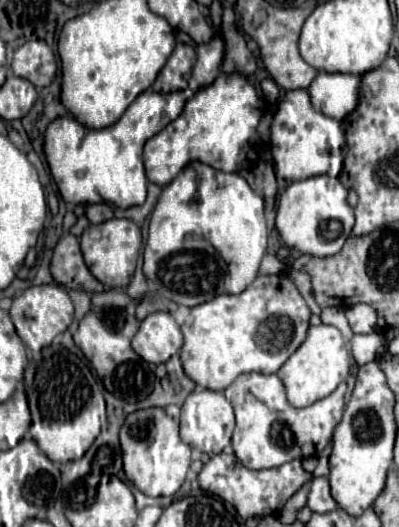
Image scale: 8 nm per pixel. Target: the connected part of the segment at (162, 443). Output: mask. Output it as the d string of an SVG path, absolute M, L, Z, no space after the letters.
M149 407L127 415L119 437L125 475L141 493L149 497L169 497L179 491L191 465L191 447L181 441L179 423L169 417L165 409Z

